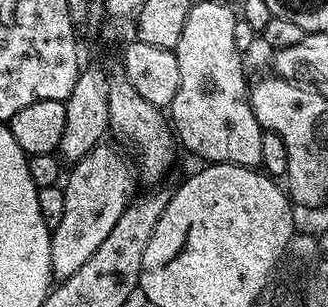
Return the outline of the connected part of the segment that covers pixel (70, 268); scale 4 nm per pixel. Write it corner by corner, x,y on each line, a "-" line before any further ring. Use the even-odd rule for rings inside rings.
103,143
96,146
91,153
73,162
71,169
74,170
65,174
64,219
60,219
60,227
56,227
50,234
52,271
55,278
76,275
76,271
80,271
80,267
84,267
88,259
92,259
92,251
96,251
96,247
100,247
100,243
104,243
104,239
112,235
116,219
124,215
127,205
135,196
135,166
131,158
126,158
117,149
119,146
114,145

